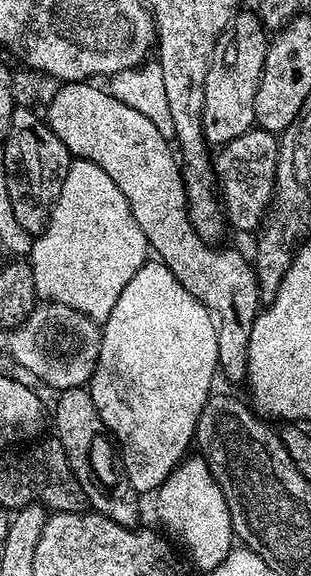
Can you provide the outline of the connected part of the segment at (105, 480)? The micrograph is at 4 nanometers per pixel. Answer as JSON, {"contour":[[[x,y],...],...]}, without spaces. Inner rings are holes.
{"contour":[[[84,387],[67,388],[60,393],[61,396],[51,408],[51,424],[57,427],[57,440],[61,443],[60,451],[69,460],[70,468],[82,487],[83,494],[88,500],[88,507],[94,512],[109,516],[125,528],[133,528],[137,520],[137,500],[133,488],[128,483],[117,484],[117,476],[112,472],[113,464],[109,455],[114,455],[115,448],[108,440],[101,436],[93,436],[93,428],[102,427],[100,414],[97,413],[92,396]]]}

